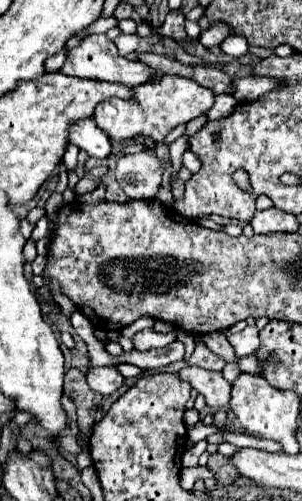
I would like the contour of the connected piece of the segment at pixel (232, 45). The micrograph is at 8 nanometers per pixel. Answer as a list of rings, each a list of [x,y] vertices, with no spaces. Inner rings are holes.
[[[231,35],[221,43],[220,48],[231,58],[238,59],[247,54],[249,45],[242,35]]]

